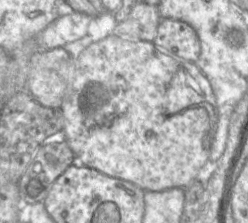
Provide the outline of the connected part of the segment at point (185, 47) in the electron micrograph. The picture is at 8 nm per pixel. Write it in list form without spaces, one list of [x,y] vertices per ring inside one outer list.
[[[161,18],[153,43],[170,55],[193,63],[199,58],[201,51],[196,31],[177,19]]]

